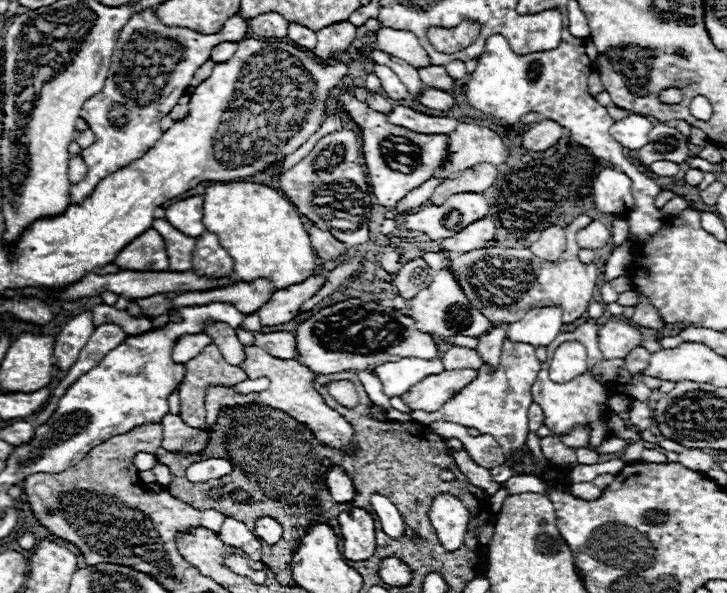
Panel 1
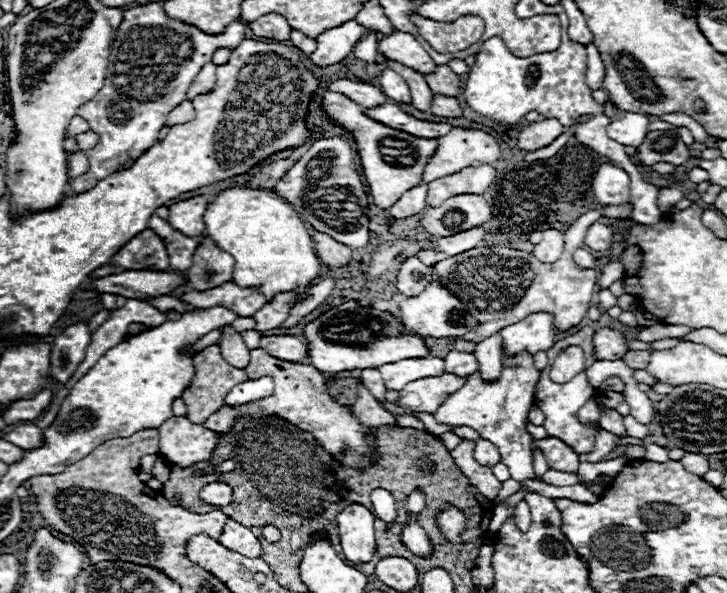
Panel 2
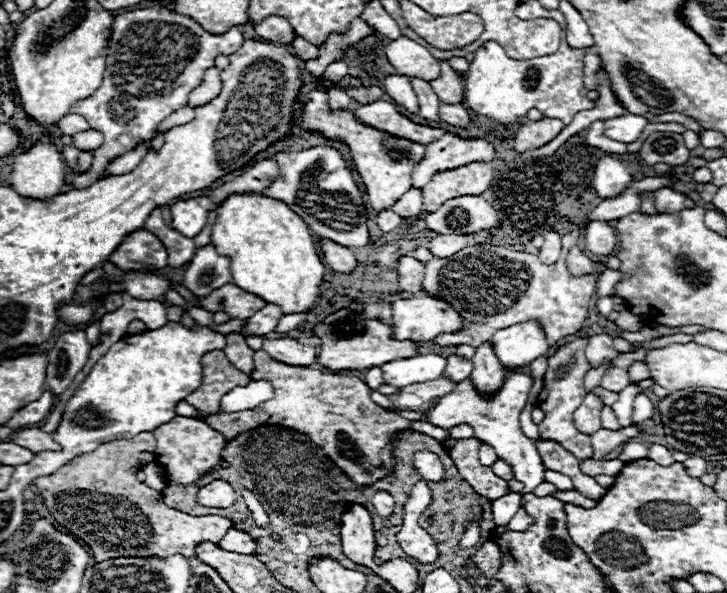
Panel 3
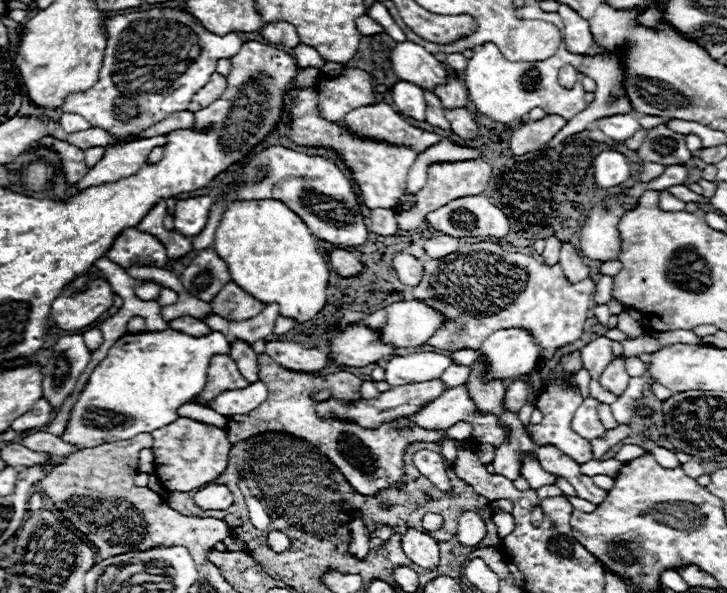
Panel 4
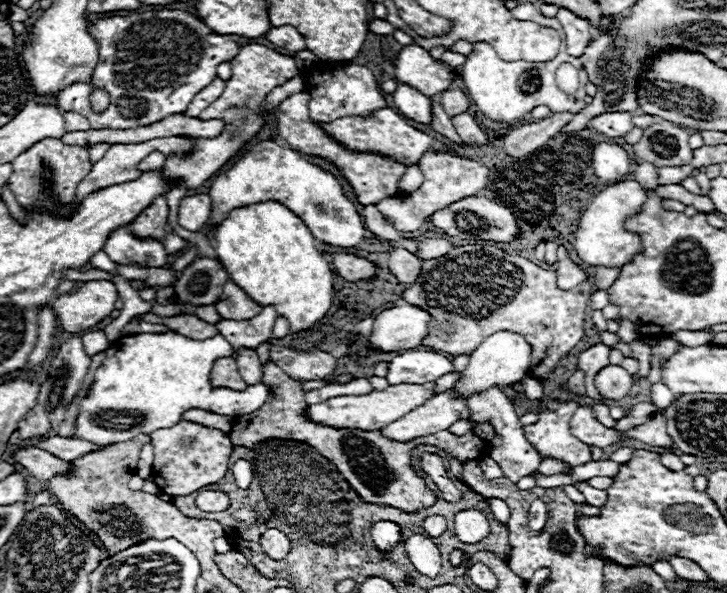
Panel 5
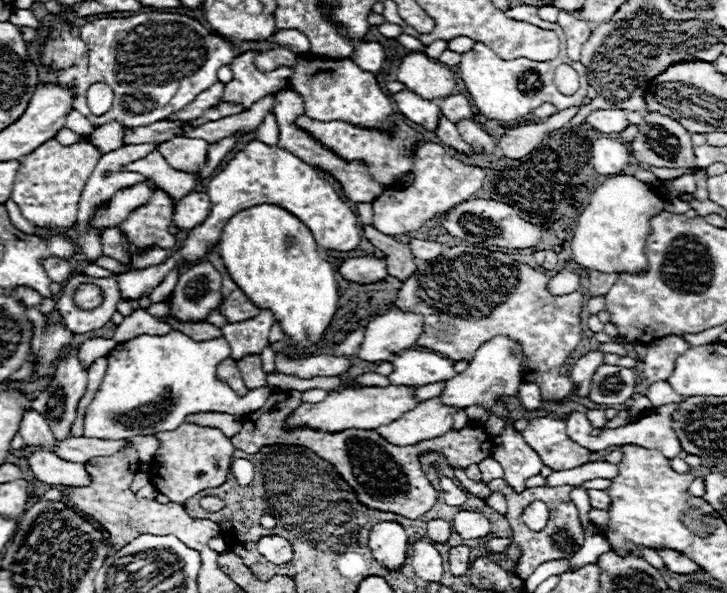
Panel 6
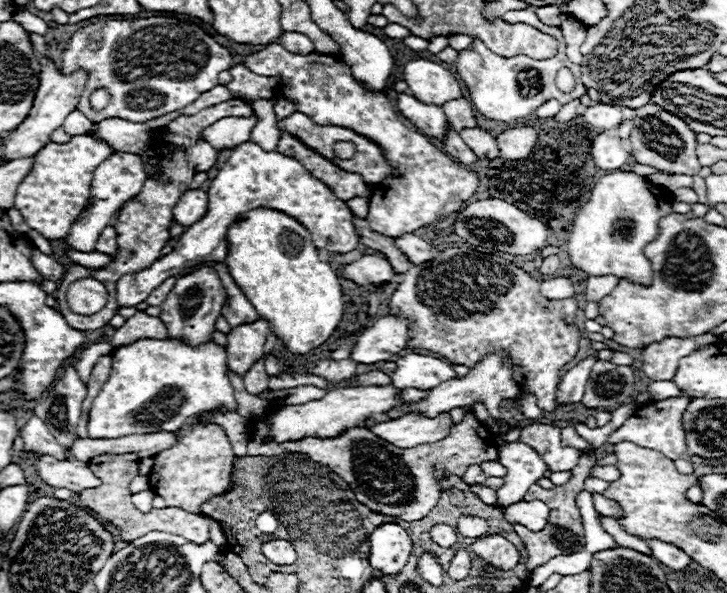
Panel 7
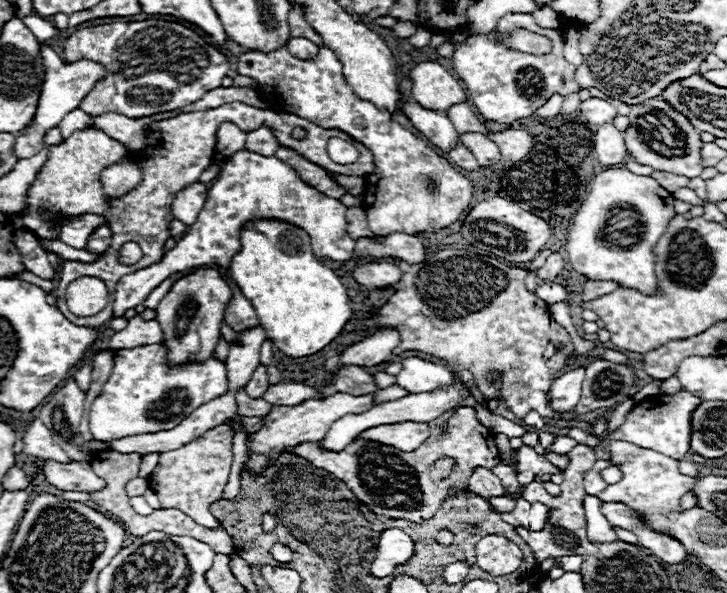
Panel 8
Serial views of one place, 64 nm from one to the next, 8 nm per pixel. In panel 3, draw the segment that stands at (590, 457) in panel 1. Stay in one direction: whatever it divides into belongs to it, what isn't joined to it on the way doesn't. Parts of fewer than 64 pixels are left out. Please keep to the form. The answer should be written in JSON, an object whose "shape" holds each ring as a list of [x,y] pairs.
{"shape":[[[636,424],[623,427],[618,431],[612,430],[598,430],[591,435],[591,442],[593,446],[592,460],[602,460],[608,452],[612,452],[616,446],[627,441],[627,436],[636,437],[640,434],[641,429]]]}

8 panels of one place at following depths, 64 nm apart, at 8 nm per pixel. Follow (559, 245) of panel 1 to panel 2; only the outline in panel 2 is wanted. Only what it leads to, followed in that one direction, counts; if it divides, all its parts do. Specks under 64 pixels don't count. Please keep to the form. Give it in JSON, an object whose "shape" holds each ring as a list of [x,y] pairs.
{"shape":[[[548,228],[542,232],[544,238],[540,244],[534,246],[534,256],[542,262],[554,262],[560,258],[562,250],[564,250],[564,234],[556,228]]]}

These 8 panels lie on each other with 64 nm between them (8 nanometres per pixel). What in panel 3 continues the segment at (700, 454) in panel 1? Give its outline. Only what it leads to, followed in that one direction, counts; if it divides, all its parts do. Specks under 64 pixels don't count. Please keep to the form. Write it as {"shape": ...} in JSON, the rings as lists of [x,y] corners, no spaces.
{"shape":[[[690,456],[682,464],[684,464],[686,472],[690,472],[690,476],[698,476],[700,478],[702,474],[706,474],[706,460],[700,458],[700,456]]]}

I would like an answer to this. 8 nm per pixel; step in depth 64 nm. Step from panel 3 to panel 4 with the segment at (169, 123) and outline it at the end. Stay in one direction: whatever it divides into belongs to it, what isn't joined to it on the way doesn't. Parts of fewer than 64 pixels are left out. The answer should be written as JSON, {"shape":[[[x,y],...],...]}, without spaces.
{"shape":[[[184,110],[184,112],[176,112],[176,114],[170,114],[168,118],[164,118],[162,122],[154,124],[152,128],[148,128],[142,138],[148,138],[148,136],[164,136],[172,130],[178,130],[178,128],[190,128],[194,122],[194,112],[190,110]]]}

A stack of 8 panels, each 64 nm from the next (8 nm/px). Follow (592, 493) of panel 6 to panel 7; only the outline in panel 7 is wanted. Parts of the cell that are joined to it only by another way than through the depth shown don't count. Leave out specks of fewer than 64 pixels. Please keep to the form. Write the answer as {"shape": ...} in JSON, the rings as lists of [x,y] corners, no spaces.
{"shape":[[[594,492],[592,498],[594,498],[594,508],[596,508],[600,514],[606,514],[606,516],[612,516],[612,518],[618,518],[618,516],[620,516],[620,508],[618,508],[618,504],[616,504],[614,500],[606,498],[606,496],[600,494],[600,492]]]}

